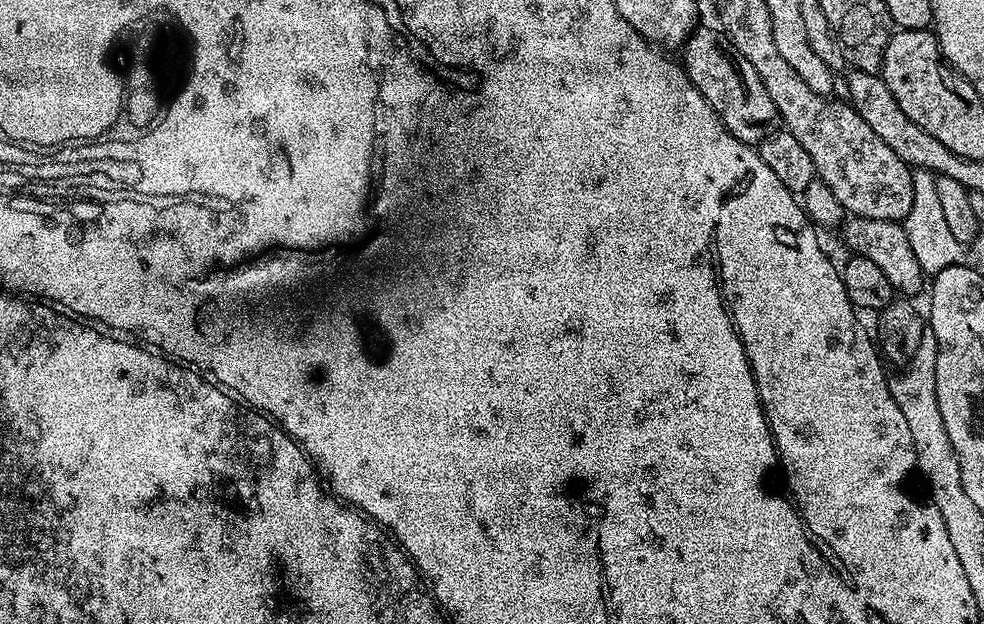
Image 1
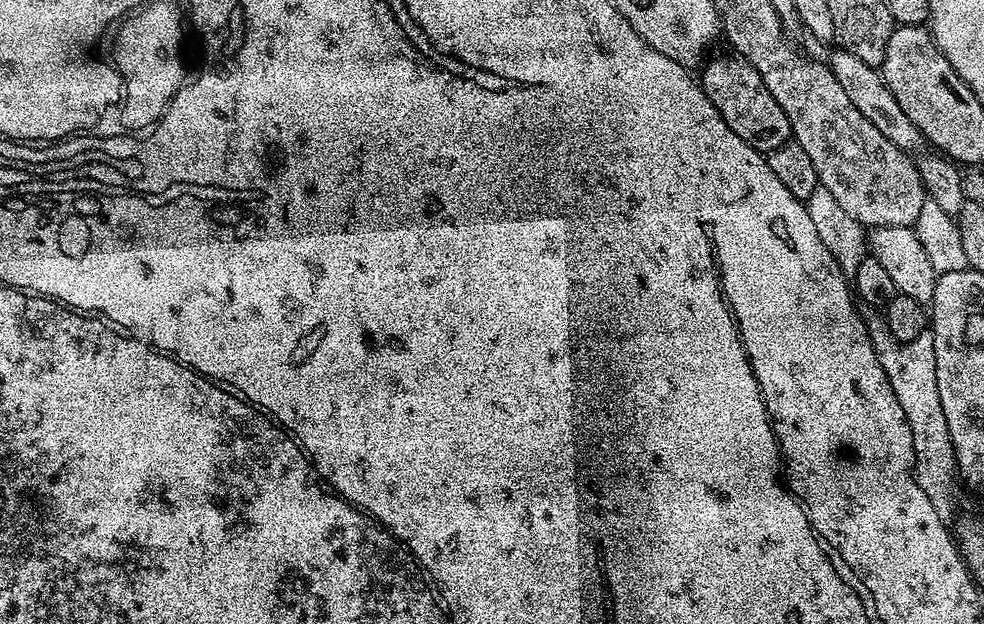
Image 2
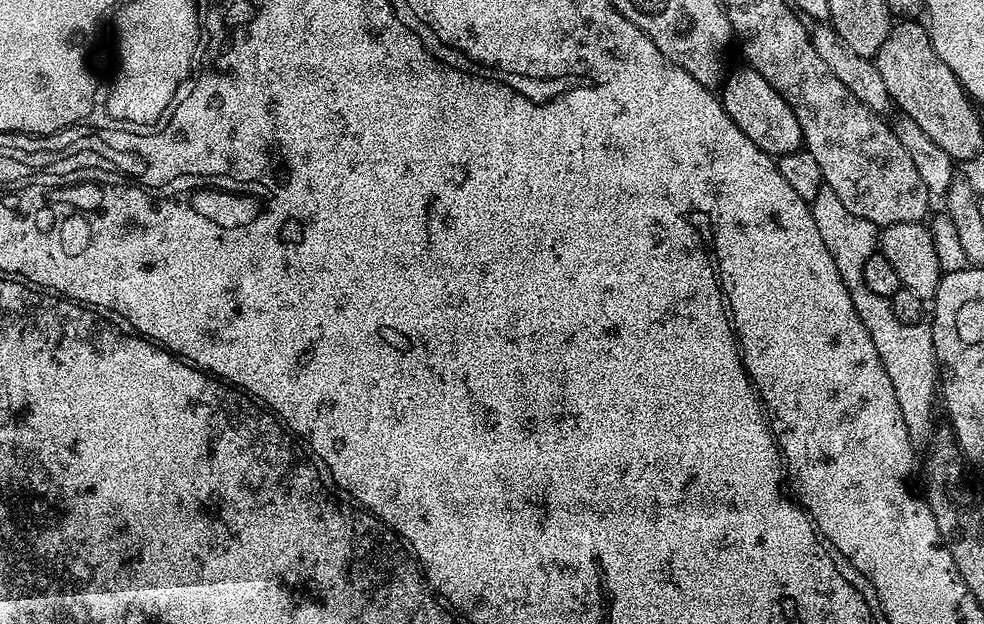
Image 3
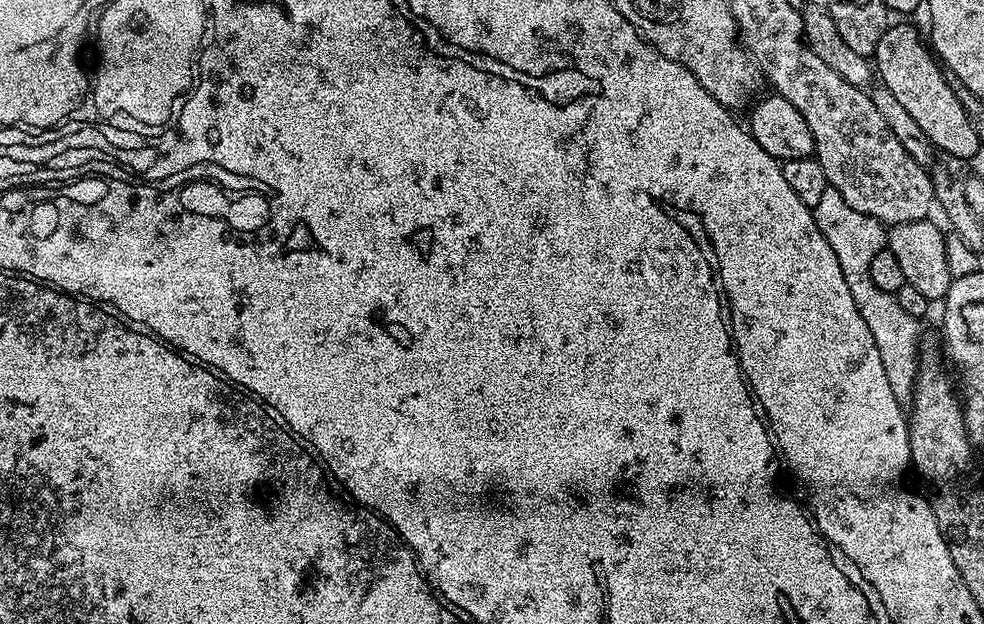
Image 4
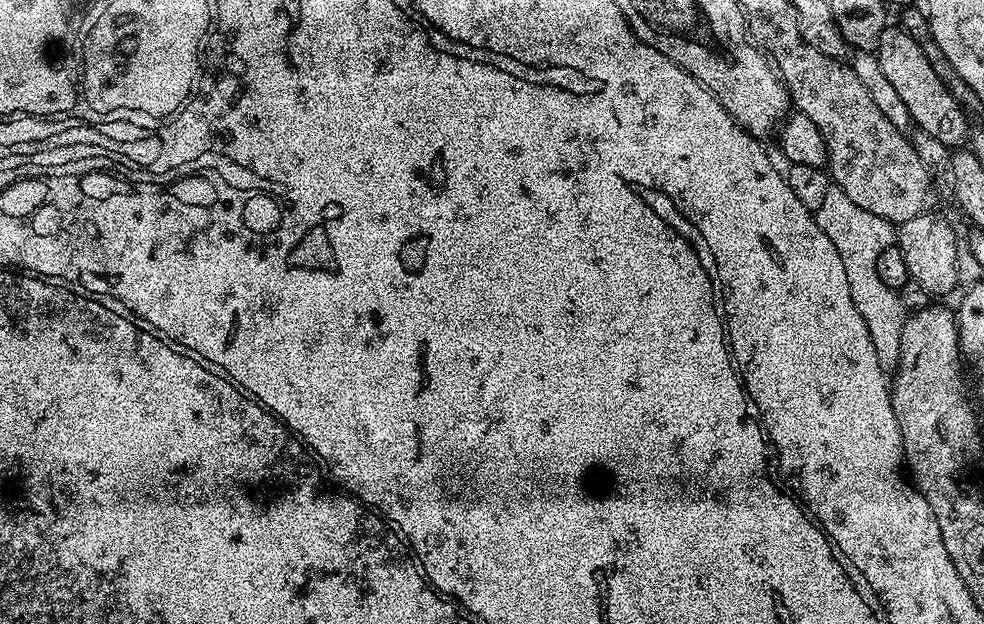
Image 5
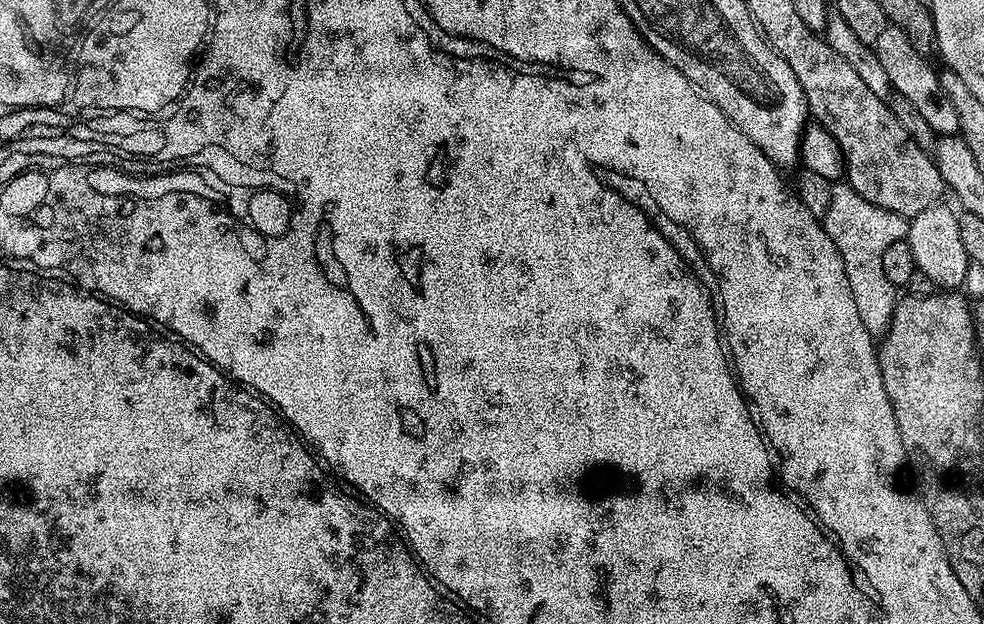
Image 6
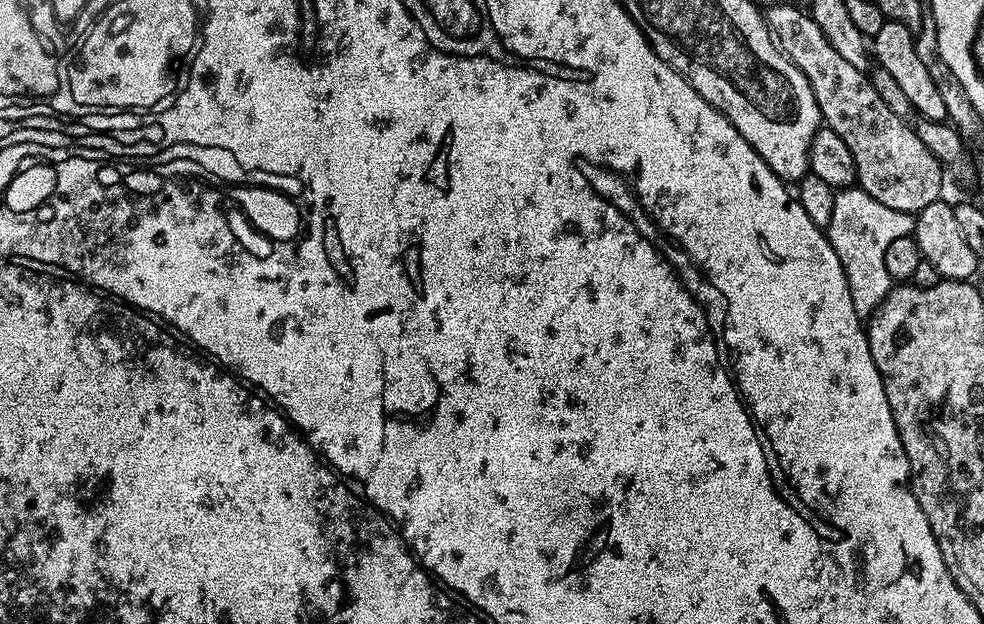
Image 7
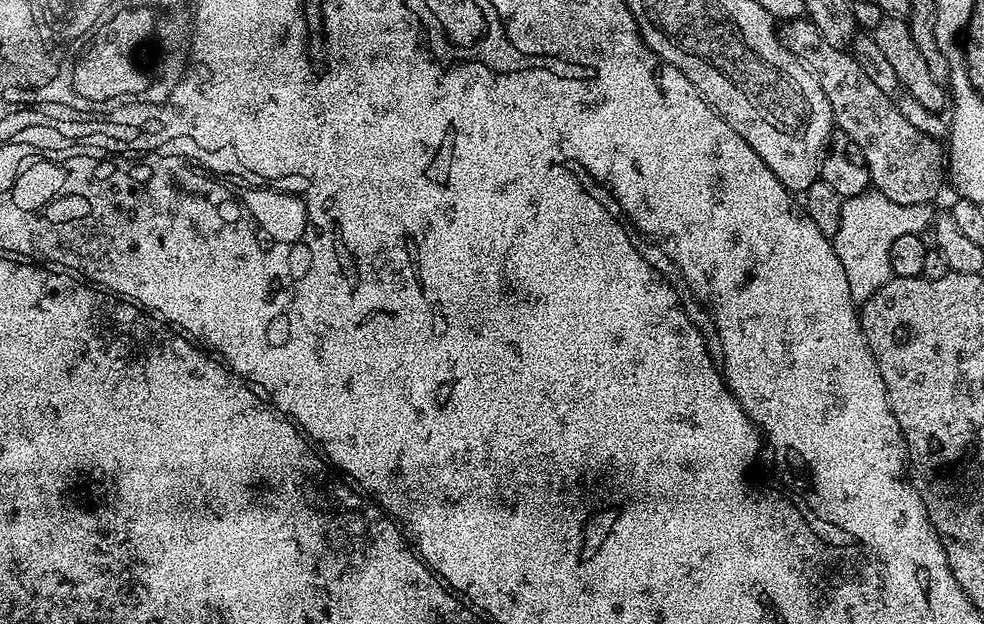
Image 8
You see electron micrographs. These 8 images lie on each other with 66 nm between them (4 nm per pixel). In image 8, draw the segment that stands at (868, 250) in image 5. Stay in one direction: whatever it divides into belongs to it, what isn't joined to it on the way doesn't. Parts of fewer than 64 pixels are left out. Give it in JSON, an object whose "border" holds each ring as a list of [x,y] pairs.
{"border":[[[869,190],[844,202],[842,222],[838,222],[838,234],[831,237],[832,249],[846,270],[846,283],[850,285],[852,299],[857,302],[869,300],[885,282],[892,279],[890,270],[890,246],[902,234],[927,233],[932,220],[931,203],[899,204],[890,202],[886,194]]]}

